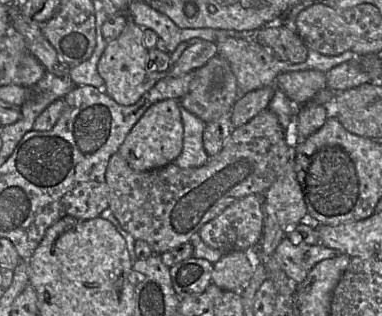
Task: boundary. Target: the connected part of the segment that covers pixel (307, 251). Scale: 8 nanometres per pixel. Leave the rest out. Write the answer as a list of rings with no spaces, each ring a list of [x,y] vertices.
[[[287,237],[278,245],[273,259],[285,274],[298,284],[302,283],[314,266],[339,254],[323,244],[294,245]]]

